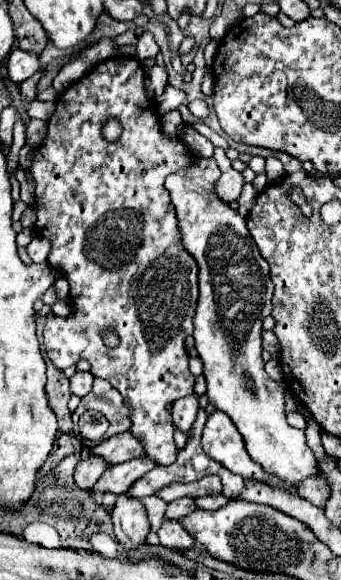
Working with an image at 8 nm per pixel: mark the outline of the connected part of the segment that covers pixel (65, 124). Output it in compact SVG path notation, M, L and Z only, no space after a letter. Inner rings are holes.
M112 57L106 59L102 63L98 63L90 73L86 73L80 81L76 81L74 85L70 85L58 99L56 99L56 109L52 113L52 117L48 119L48 135L42 147L36 149L34 155L34 165L30 169L32 179L36 181L36 225L34 225L34 233L40 237L46 237L52 245L50 255L48 255L48 263L56 269L62 269L64 277L70 283L70 301L74 303L74 309L78 307L78 311L74 311L72 317L62 319L62 317L50 317L46 321L46 353L50 357L50 361L58 367L58 369L66 369L70 365L76 365L80 359L86 359L92 365L92 375L106 379L114 389L120 391L120 395L124 397L126 405L130 407L130 433L142 443L144 447L144 457L154 459L154 465L170 465L176 461L178 449L174 445L172 433L172 419L170 419L170 411L168 405L180 397L192 395L192 385L194 385L194 375L188 369L188 353L184 349L184 339L188 335L192 335L192 317L196 313L196 301L198 301L198 265L196 261L190 257L190 253L186 253L186 249L180 243L180 235L178 235L178 219L176 219L176 211L170 203L170 195L166 195L164 189L164 179L174 173L180 171L184 167L188 167L194 161L194 157L188 153L186 145L178 139L178 137L166 137L162 133L162 127L158 123L158 115L156 115L156 107L152 103L152 99L146 95L144 91L144 67L140 65L138 59L134 57ZM108 117L118 117L122 123L122 137L114 143L108 143L102 139L102 125ZM112 327L118 337L120 337L120 345L116 349L110 349L104 345L102 341L102 331Z

